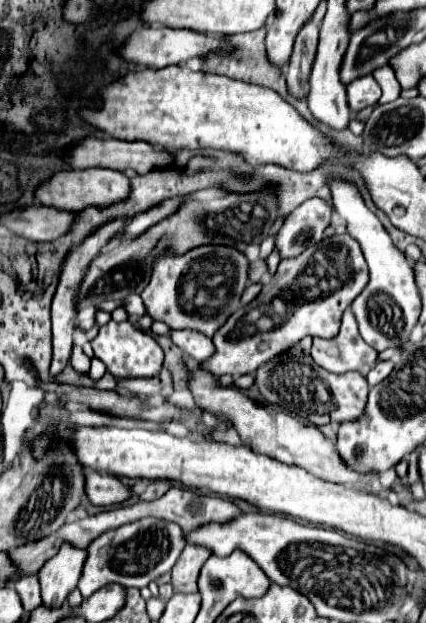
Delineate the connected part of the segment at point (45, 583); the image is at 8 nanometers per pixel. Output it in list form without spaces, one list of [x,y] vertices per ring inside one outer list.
[[[62,543],[60,551],[44,563],[38,571],[38,579],[46,607],[60,607],[68,593],[76,589],[86,557],[86,549],[78,549],[72,543]]]

